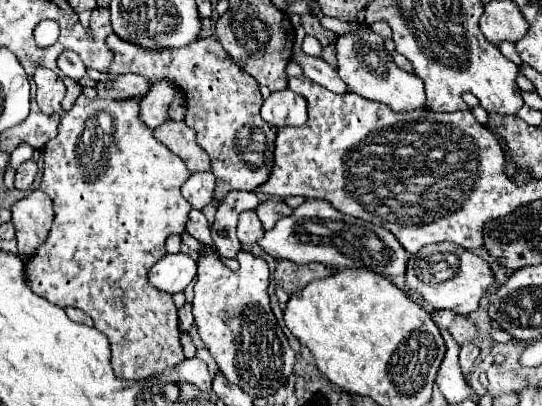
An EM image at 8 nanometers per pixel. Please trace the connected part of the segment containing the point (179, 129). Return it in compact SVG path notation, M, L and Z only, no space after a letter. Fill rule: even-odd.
M167 120L159 128L153 130L155 138L165 144L173 154L177 154L191 172L197 170L209 170L211 162L209 156L197 146L195 142L195 130L191 130L185 122L173 122Z

